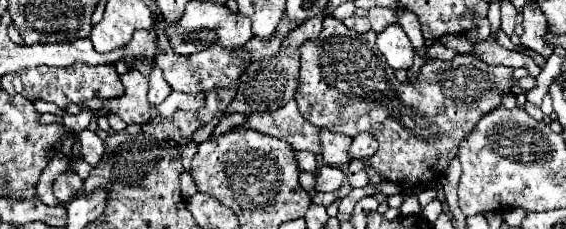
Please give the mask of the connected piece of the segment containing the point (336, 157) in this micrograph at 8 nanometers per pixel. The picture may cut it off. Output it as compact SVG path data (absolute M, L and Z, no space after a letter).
M321 130L321 142L323 142L323 160L327 166L337 166L345 168L351 158L349 158L349 146L351 138L343 134L331 134L329 130Z

